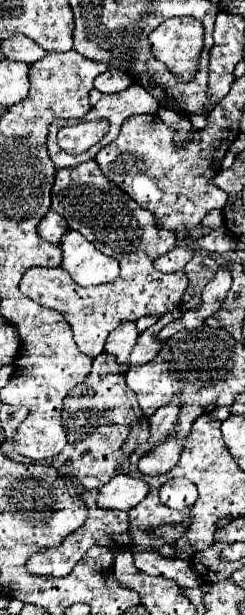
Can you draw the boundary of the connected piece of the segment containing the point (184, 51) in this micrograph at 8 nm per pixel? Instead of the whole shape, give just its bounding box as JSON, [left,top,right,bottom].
[148,17,202,81]

